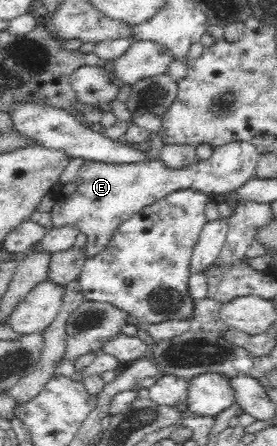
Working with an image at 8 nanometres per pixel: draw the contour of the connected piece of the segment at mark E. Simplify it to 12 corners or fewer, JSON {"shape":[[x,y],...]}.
{"shape":[[250,143],[176,171],[160,159],[86,160],[60,189],[52,225],[86,235],[86,257],[118,226],[185,188],[228,194],[255,178]]}

